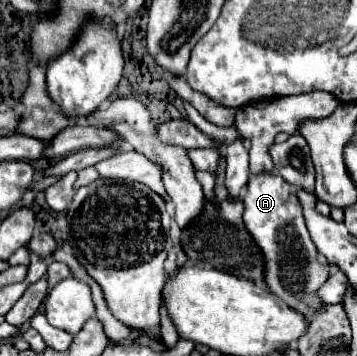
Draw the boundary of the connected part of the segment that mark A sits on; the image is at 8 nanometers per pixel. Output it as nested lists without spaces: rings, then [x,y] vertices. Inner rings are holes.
[[[261,172],[249,178],[241,198],[245,202],[243,222],[265,256],[267,288],[273,294],[279,294],[279,298],[283,298],[293,310],[299,310],[307,320],[311,320],[313,314],[323,308],[317,298],[317,290],[329,278],[329,266],[319,260],[315,244],[309,238],[295,186],[283,182],[279,174]]]

